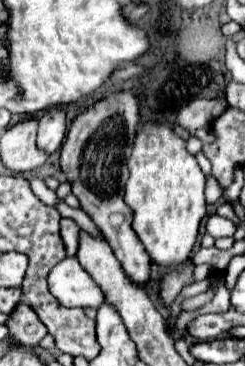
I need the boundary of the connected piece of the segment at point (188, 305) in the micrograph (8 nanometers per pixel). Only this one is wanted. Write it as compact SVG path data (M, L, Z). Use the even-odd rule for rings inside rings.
M210 288L204 293L185 299L181 306L186 311L195 311L210 302L214 296L215 288Z

